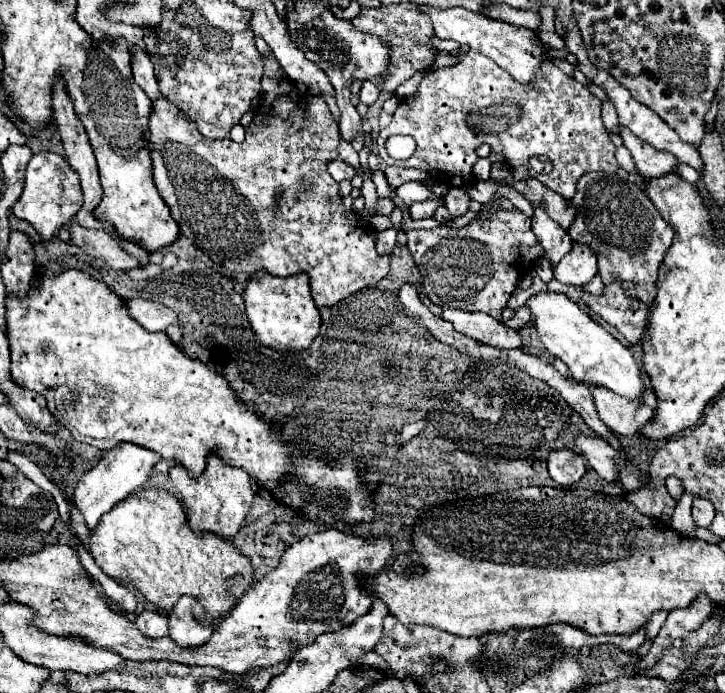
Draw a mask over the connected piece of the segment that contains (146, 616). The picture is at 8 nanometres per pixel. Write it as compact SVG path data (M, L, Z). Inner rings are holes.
M143 610L135 620L139 632L147 638L163 638L167 636L167 614L157 614L151 610Z

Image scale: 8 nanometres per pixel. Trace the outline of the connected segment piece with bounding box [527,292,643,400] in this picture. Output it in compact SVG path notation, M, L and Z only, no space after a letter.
M553 292L535 294L527 300L527 310L531 314L531 322L543 346L553 356L557 356L567 364L575 380L585 382L589 388L595 384L603 384L619 396L625 396L631 400L643 400L641 398L643 378L631 352L619 340L615 340L609 332L605 332L595 320L591 320L565 294L553 294Z

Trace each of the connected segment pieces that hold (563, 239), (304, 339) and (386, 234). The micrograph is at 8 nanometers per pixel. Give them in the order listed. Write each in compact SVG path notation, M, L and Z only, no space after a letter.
M535 208L535 216L533 216L533 230L543 246L543 250L547 250L547 260L553 264L557 264L569 250L573 240L569 238L569 234L549 216L545 216L543 208Z
M257 272L247 284L243 300L245 300L245 312L249 318L251 330L255 332L257 340L277 352L307 350L315 340L315 336L319 336L321 316L309 294L307 274L279 278L267 272Z
M394 227L379 232L376 240L377 253L383 256L383 254L393 252L393 248L395 248L397 242L397 235L398 231Z

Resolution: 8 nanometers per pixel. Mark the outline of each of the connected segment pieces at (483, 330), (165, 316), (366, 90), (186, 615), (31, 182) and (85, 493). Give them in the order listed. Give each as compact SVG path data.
M443 310L443 320L449 320L455 330L463 332L465 336L495 346L495 348L523 348L521 336L517 330L507 328L503 322L493 320L487 314L481 312L461 312L461 310Z
M131 298L131 300L123 300L123 302L127 306L129 316L149 332L161 332L167 326L177 324L175 312L159 302L151 302L151 300L143 300L143 298Z
M363 82L363 88L361 88L361 94L359 94L359 98L361 98L361 102L363 104L367 104L367 106L371 106L377 98L379 98L379 86L377 84L373 84L373 82Z
M183 596L175 604L175 608L169 612L169 636L171 640L175 640L175 644L183 648L195 648L211 638L217 622L201 626L195 620L195 614L201 612L203 608L191 596Z
M37 152L27 166L23 194L15 202L11 212L17 218L27 220L43 240L51 240L63 226L67 226L75 218L75 212L79 212L81 204L79 176L73 168L69 168L69 162L53 152Z
M123 442L115 448L111 448L105 458L101 458L101 462L91 468L77 484L75 484L75 492L71 496L71 502L77 506L77 510L83 514L85 518L85 524L89 530L93 530L101 516L107 514L117 502L125 500L137 486L145 484L149 480L149 474L153 470L153 466L159 462L161 458L147 450L147 448L141 448L141 446L135 446L135 444L129 444L129 442Z

